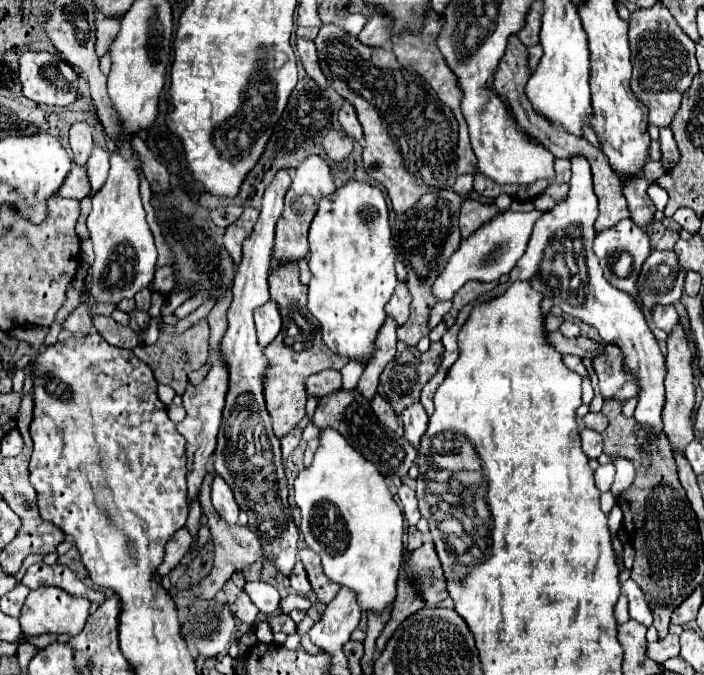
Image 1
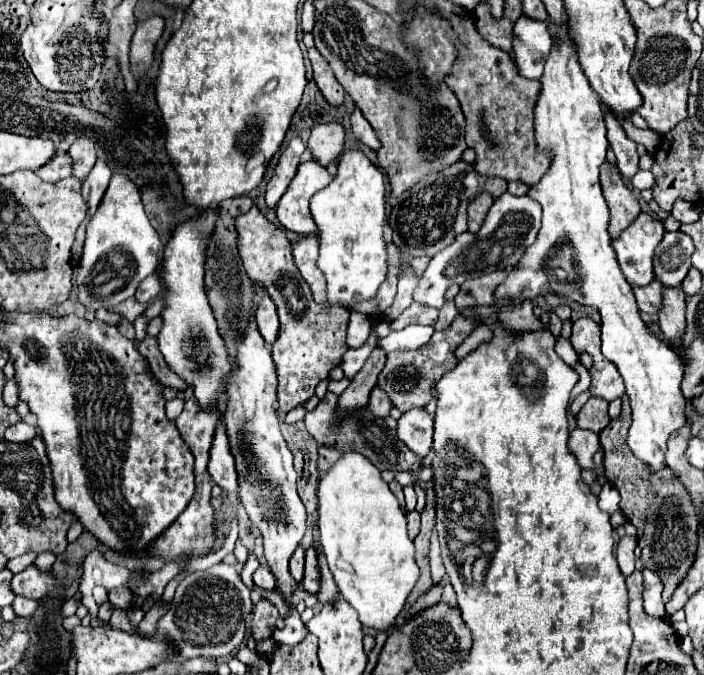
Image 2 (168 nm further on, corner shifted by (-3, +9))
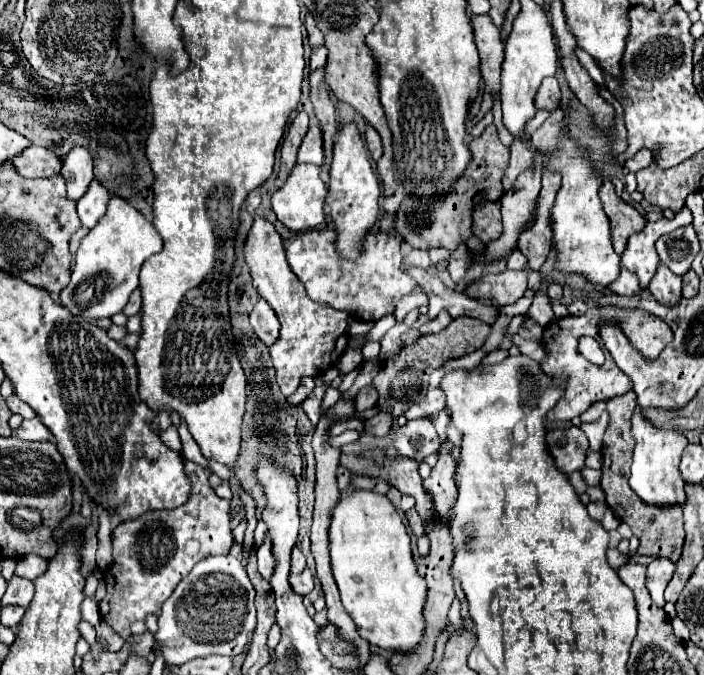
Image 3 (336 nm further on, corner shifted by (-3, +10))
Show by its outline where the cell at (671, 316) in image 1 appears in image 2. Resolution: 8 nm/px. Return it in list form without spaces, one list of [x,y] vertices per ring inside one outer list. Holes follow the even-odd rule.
[[[650,282],[644,288],[634,288],[634,296],[638,302],[640,312],[644,314],[658,314],[662,308],[662,296],[664,296],[664,286],[660,286],[660,282]]]

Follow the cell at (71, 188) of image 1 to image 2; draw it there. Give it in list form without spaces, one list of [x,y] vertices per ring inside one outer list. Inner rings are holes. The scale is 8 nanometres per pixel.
[[[56,154],[56,158],[52,162],[48,162],[48,166],[44,166],[44,170],[36,170],[36,174],[44,182],[64,180],[64,178],[72,176],[72,158],[68,154]]]

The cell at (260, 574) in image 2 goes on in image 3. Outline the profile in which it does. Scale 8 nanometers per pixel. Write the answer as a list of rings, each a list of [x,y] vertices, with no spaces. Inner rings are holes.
[[[266,533],[266,539],[264,543],[256,549],[256,555],[258,555],[258,571],[264,579],[270,579],[272,573],[274,573],[274,567],[276,567],[276,557],[272,553],[272,541]]]

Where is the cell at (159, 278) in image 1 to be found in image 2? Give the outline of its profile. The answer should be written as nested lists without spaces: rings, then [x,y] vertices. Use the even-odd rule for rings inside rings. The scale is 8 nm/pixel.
[[[154,272],[154,274],[150,274],[146,280],[142,280],[142,284],[138,286],[138,290],[136,290],[136,294],[134,294],[138,302],[148,302],[148,300],[152,300],[154,296],[160,294],[162,282],[156,280],[156,278],[160,278],[160,276]]]

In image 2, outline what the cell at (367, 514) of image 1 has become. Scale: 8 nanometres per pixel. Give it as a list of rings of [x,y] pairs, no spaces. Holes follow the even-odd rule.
[[[350,450],[320,474],[316,500],[322,552],[340,594],[356,608],[364,626],[390,630],[420,574],[398,498],[382,480],[380,470],[362,454]]]

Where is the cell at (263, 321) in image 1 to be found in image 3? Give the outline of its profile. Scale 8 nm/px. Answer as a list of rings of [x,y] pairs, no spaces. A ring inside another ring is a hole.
[[[260,299],[256,303],[256,307],[252,309],[250,313],[250,323],[254,327],[254,333],[258,335],[258,339],[264,343],[264,345],[272,345],[276,339],[278,339],[278,331],[280,331],[280,321],[276,317],[276,313],[272,311],[272,307]]]

